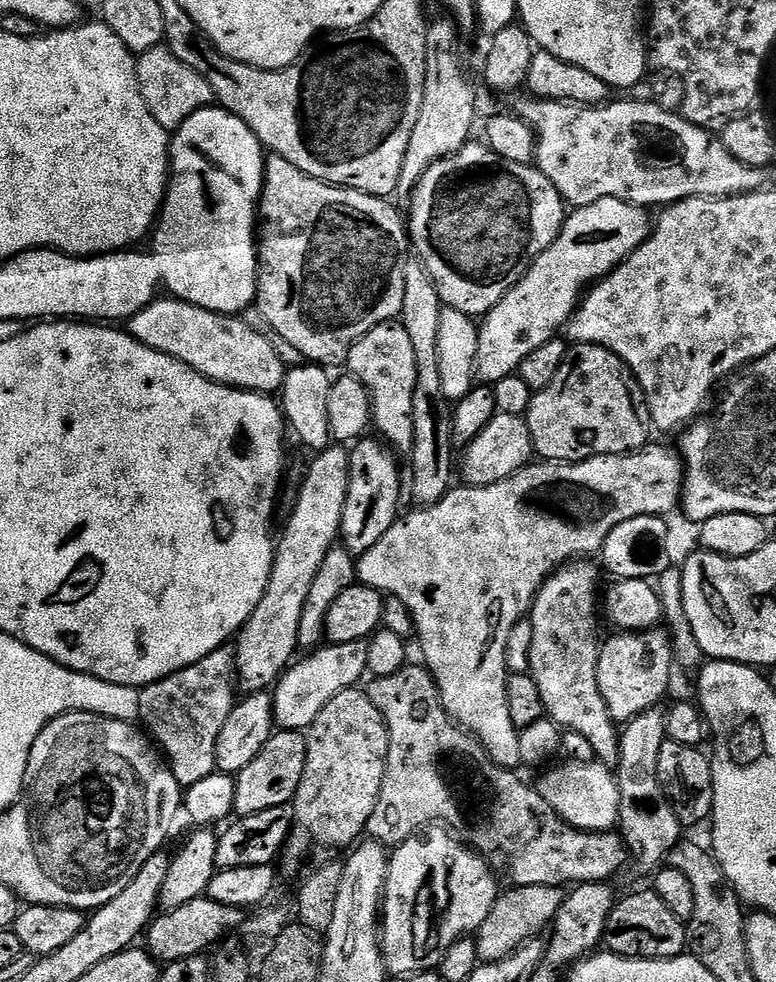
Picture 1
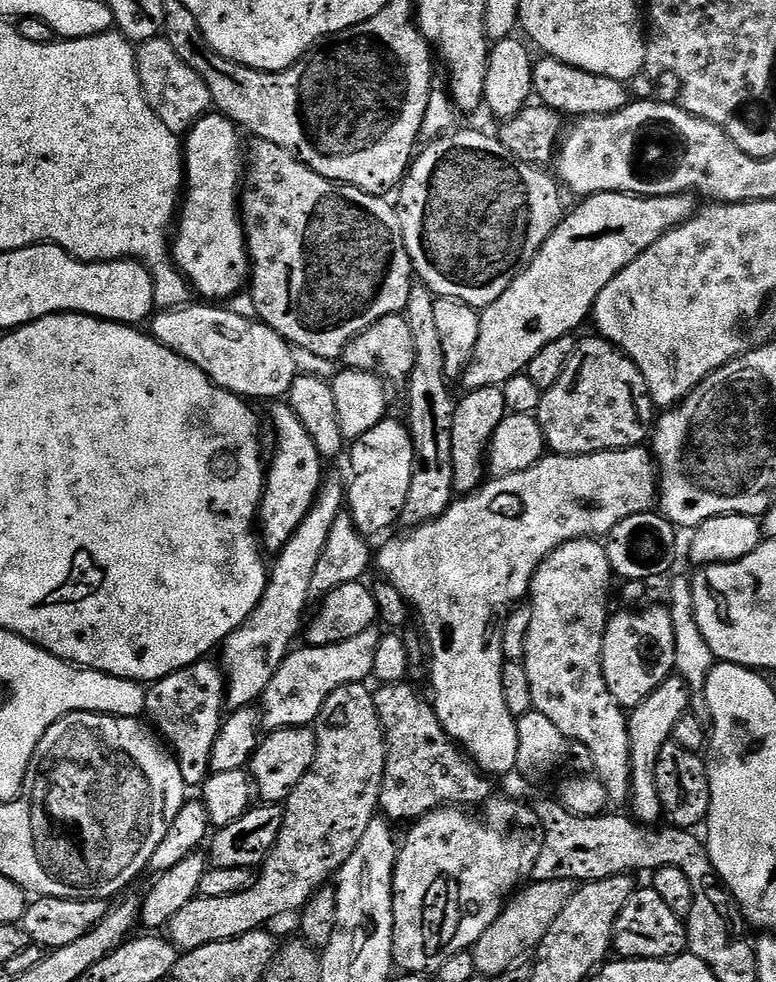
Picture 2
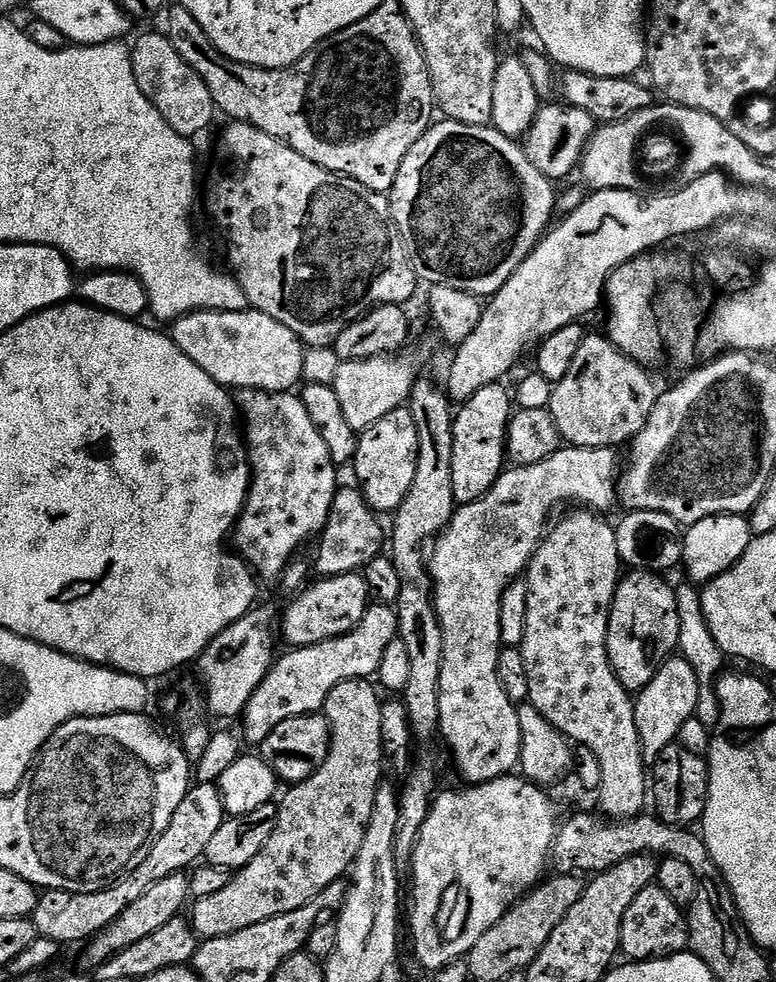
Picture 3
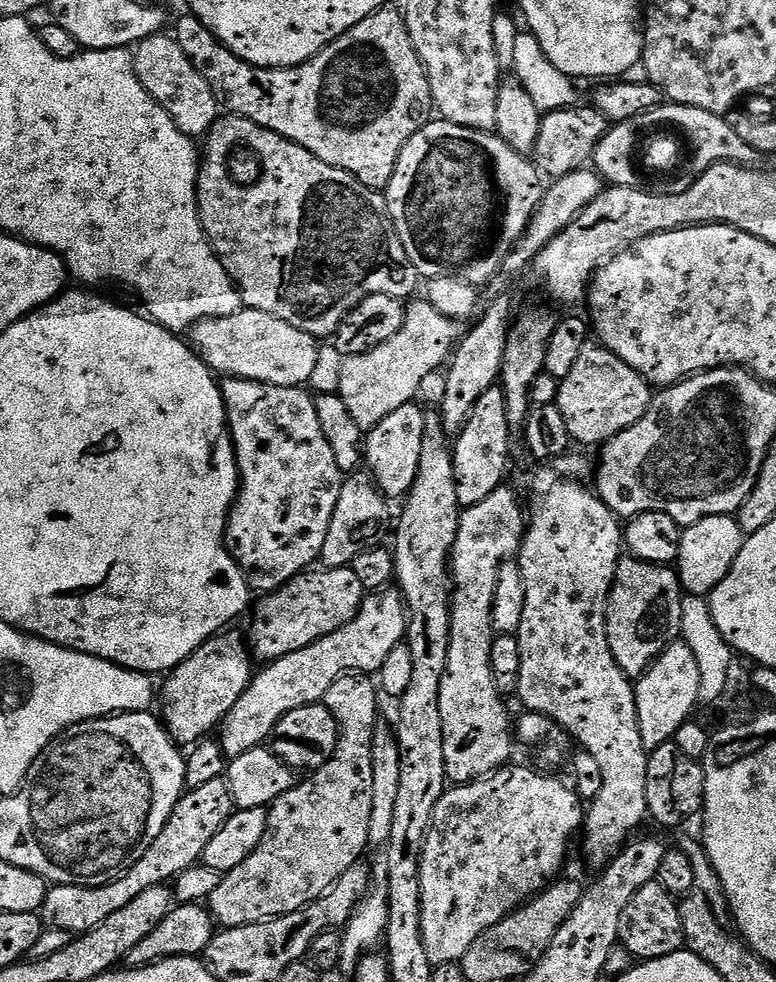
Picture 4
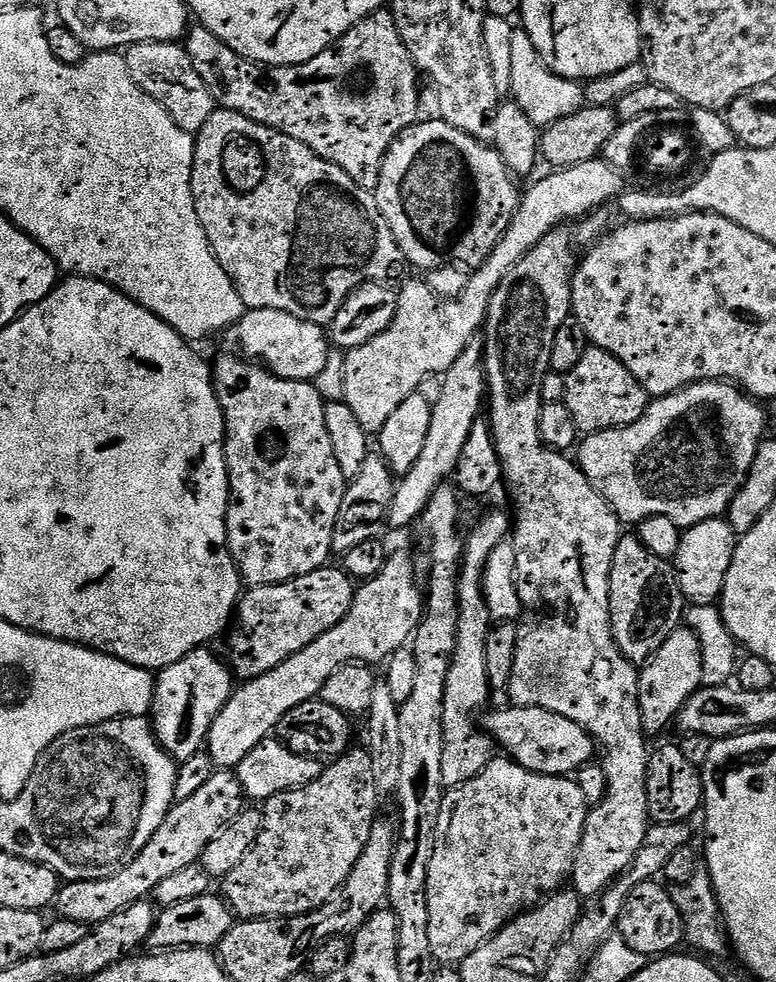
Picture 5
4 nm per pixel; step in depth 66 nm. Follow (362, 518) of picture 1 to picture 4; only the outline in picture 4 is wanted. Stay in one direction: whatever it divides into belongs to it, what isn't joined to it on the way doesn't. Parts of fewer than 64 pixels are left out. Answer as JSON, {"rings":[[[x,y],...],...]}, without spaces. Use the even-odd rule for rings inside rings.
{"rings":[[[413,402],[398,406],[394,414],[386,414],[386,418],[382,418],[382,422],[370,429],[364,438],[363,463],[380,491],[389,498],[407,497],[422,462],[422,436],[426,434],[426,418],[425,409],[418,405],[419,403]]]}

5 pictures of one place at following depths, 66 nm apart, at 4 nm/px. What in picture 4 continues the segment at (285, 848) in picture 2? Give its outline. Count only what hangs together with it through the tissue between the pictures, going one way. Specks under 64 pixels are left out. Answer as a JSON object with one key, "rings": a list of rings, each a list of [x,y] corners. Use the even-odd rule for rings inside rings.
{"rings":[[[345,674],[340,676],[326,690],[322,703],[330,710],[340,728],[340,738],[336,741],[336,750],[330,758],[325,759],[322,770],[311,773],[309,780],[301,779],[296,787],[271,804],[268,808],[268,825],[266,834],[262,834],[262,842],[258,842],[258,850],[242,862],[242,866],[234,866],[234,870],[223,873],[218,882],[218,890],[210,894],[206,907],[212,913],[212,919],[221,929],[250,926],[263,920],[271,920],[274,916],[285,916],[291,912],[300,912],[308,904],[313,904],[320,896],[328,892],[350,870],[350,866],[361,863],[364,847],[370,841],[370,806],[374,798],[374,730],[378,723],[376,715],[380,712],[378,688],[372,684],[367,675]]]}

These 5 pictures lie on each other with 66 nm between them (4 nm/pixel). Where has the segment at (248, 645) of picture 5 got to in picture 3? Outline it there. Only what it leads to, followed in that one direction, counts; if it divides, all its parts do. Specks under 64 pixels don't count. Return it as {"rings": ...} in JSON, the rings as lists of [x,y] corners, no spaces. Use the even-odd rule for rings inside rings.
{"rings":[[[351,572],[341,576],[328,576],[309,583],[299,593],[297,600],[292,600],[278,624],[278,632],[288,646],[308,648],[323,640],[333,640],[345,636],[356,629],[370,607],[370,593],[363,575]]]}

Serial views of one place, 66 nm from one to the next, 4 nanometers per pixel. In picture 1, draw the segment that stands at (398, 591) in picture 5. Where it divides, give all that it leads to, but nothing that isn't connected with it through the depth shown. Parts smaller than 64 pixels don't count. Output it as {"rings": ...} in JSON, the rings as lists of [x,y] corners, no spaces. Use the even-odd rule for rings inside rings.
{"rings":[[[365,641],[321,646],[305,660],[297,659],[276,681],[272,692],[272,709],[277,725],[290,732],[306,730],[322,714],[326,702],[347,688],[355,688],[368,672],[368,645]]]}

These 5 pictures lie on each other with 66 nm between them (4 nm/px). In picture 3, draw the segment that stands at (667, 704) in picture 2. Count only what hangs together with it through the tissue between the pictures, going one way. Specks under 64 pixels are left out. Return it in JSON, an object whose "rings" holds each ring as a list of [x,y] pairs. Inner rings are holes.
{"rings":[[[676,654],[665,660],[658,674],[654,674],[650,686],[643,688],[635,697],[634,722],[638,726],[645,761],[655,762],[666,746],[677,743],[682,725],[696,715],[699,693],[700,683],[698,674],[694,674],[694,666]]]}

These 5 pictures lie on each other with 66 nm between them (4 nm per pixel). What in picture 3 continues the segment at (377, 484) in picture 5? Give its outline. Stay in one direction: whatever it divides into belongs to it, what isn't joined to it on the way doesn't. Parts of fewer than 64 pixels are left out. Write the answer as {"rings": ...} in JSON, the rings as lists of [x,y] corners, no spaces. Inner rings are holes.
{"rings":[[[341,487],[330,506],[330,518],[318,537],[320,553],[316,556],[316,568],[314,564],[317,577],[359,573],[371,560],[381,555],[380,543],[383,540],[385,543],[386,540],[385,525],[384,528],[380,525],[381,517],[374,509],[368,507],[363,492],[355,487],[352,488]]]}

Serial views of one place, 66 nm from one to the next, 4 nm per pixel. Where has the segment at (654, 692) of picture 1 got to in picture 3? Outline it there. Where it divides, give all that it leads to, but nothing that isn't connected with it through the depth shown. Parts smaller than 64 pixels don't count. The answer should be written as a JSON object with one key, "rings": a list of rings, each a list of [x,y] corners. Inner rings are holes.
{"rings":[[[629,571],[616,585],[614,602],[608,615],[606,646],[614,674],[618,678],[618,682],[622,682],[622,686],[630,694],[639,694],[643,688],[650,686],[654,674],[658,674],[658,670],[664,665],[665,660],[669,659],[680,646],[676,588],[668,585],[664,580],[667,579],[655,572]]]}

